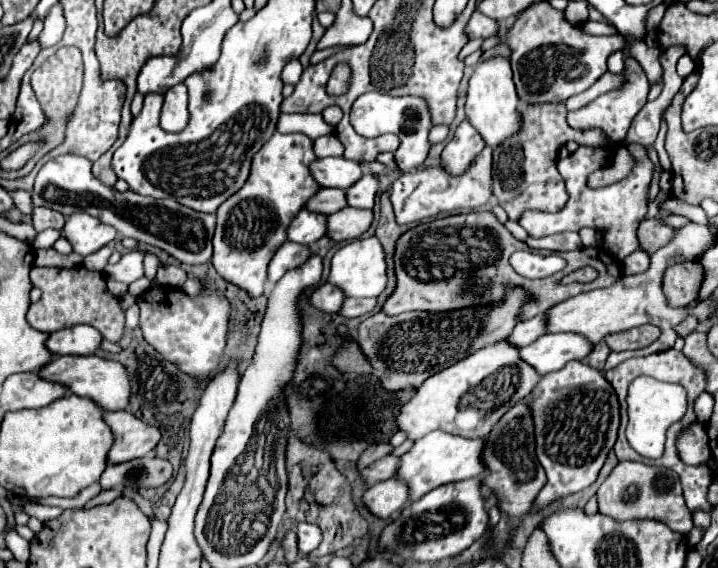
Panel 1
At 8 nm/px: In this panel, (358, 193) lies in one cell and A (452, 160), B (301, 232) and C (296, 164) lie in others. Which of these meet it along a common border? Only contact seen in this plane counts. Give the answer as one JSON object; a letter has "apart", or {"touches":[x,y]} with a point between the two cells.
{"A":"apart","B":"apart","C":"apart"}

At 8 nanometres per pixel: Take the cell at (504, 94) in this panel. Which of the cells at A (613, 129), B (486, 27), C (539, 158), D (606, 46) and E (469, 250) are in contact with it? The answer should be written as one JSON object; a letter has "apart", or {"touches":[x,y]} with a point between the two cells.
{"A":"apart","B":"apart","C":{"touches":[516,131]},"D":{"touches":[512,79]},"E":"apart"}

